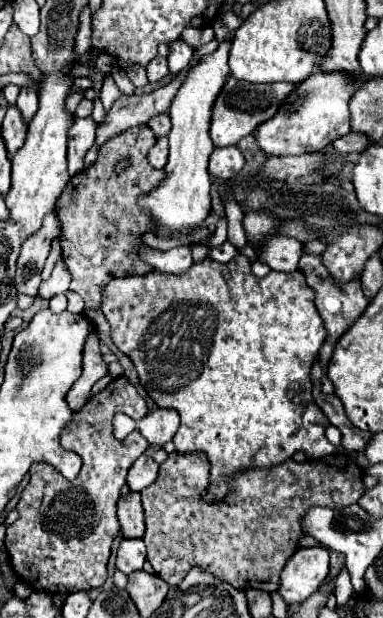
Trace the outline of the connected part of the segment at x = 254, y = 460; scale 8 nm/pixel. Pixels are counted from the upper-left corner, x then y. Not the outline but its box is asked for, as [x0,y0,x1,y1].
[101,255,335,503]

